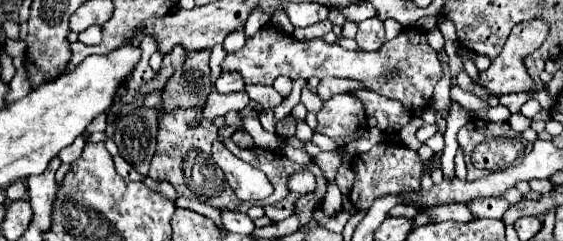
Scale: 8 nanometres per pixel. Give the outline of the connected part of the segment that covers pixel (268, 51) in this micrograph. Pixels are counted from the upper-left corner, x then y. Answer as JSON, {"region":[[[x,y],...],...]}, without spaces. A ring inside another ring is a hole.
{"region":[[[264,27],[260,29],[254,37],[246,39],[246,45],[236,51],[236,53],[228,53],[224,63],[222,63],[222,71],[224,73],[240,73],[242,79],[248,83],[248,85],[272,85],[274,79],[278,75],[286,75],[290,79],[310,79],[310,77],[318,77],[318,79],[326,79],[326,77],[342,77],[342,79],[354,79],[354,81],[360,81],[364,83],[368,89],[388,97],[388,99],[398,99],[402,101],[410,111],[414,109],[420,109],[420,107],[426,107],[430,105],[432,97],[434,97],[434,87],[436,83],[442,79],[442,73],[444,73],[444,65],[442,61],[438,59],[438,51],[434,51],[428,43],[428,35],[426,31],[422,29],[414,29],[414,27],[406,27],[398,37],[394,37],[392,41],[386,41],[380,51],[374,51],[374,53],[366,53],[362,49],[358,51],[348,51],[348,49],[342,49],[338,43],[326,43],[324,39],[310,39],[310,41],[298,41],[294,37],[288,37],[286,33],[278,31],[276,27]]]}

